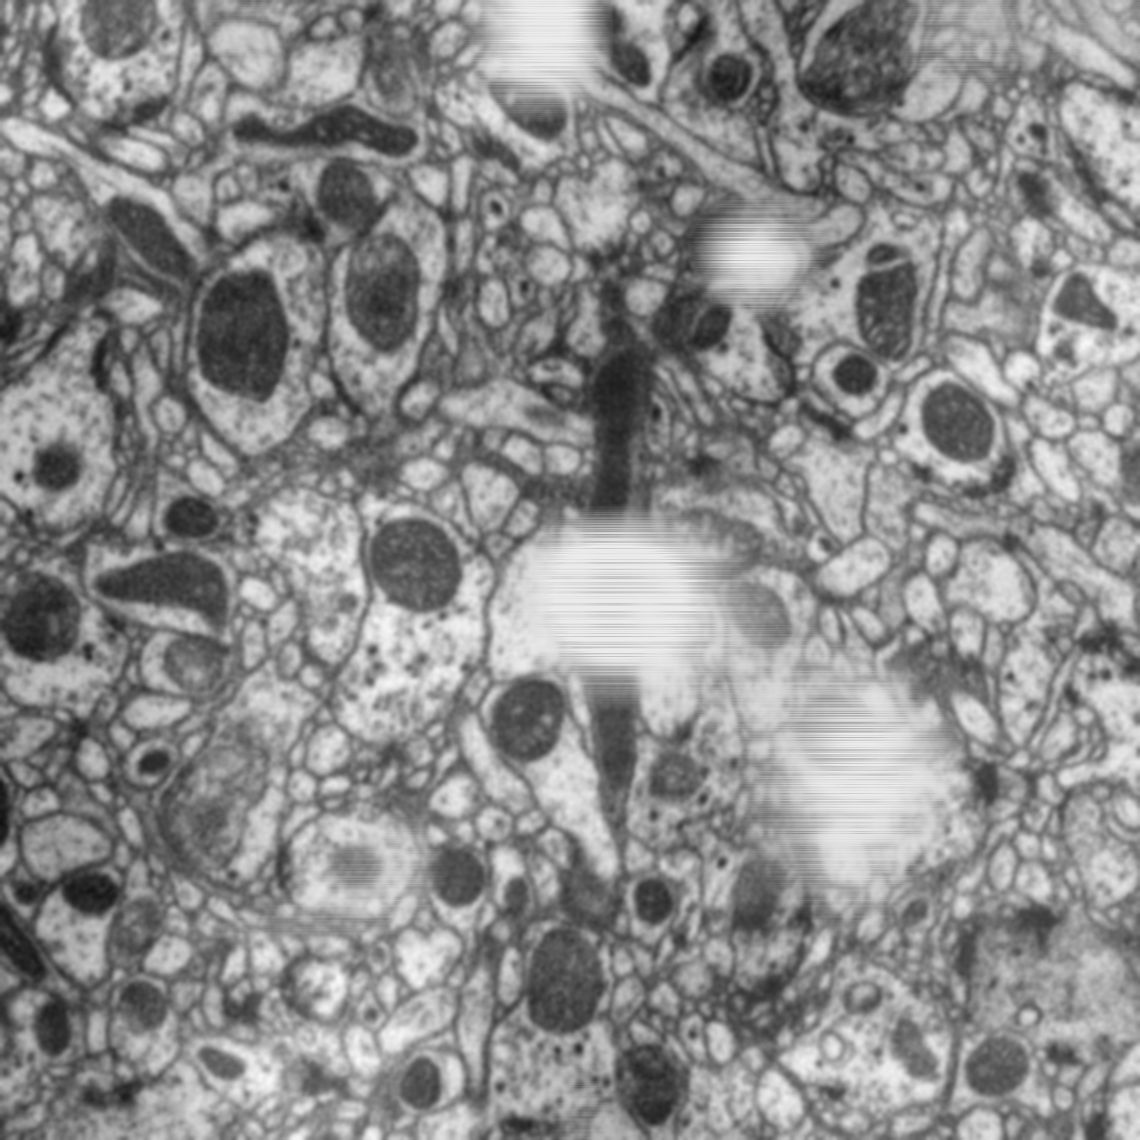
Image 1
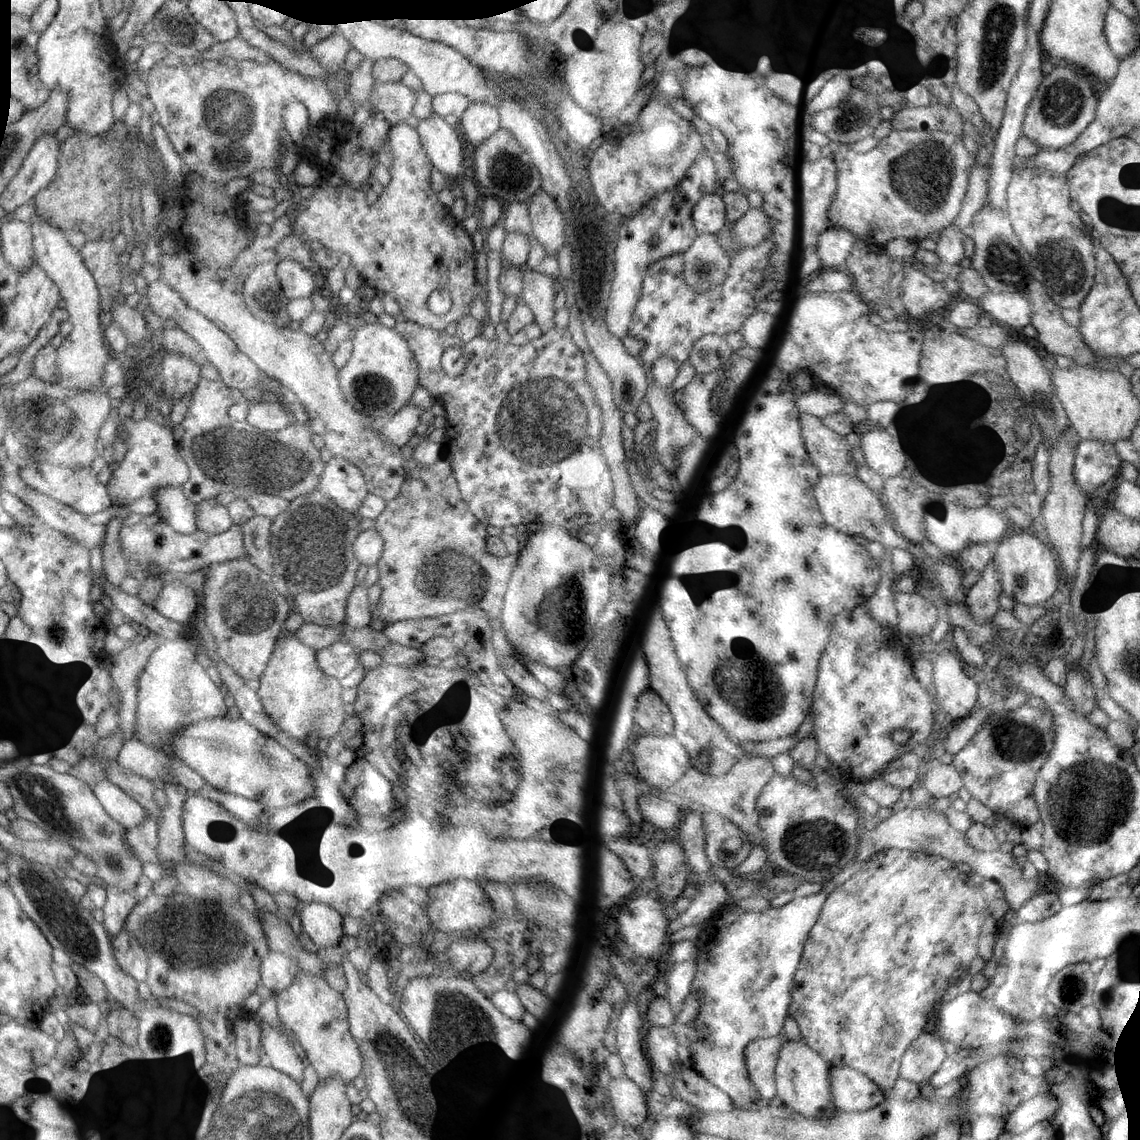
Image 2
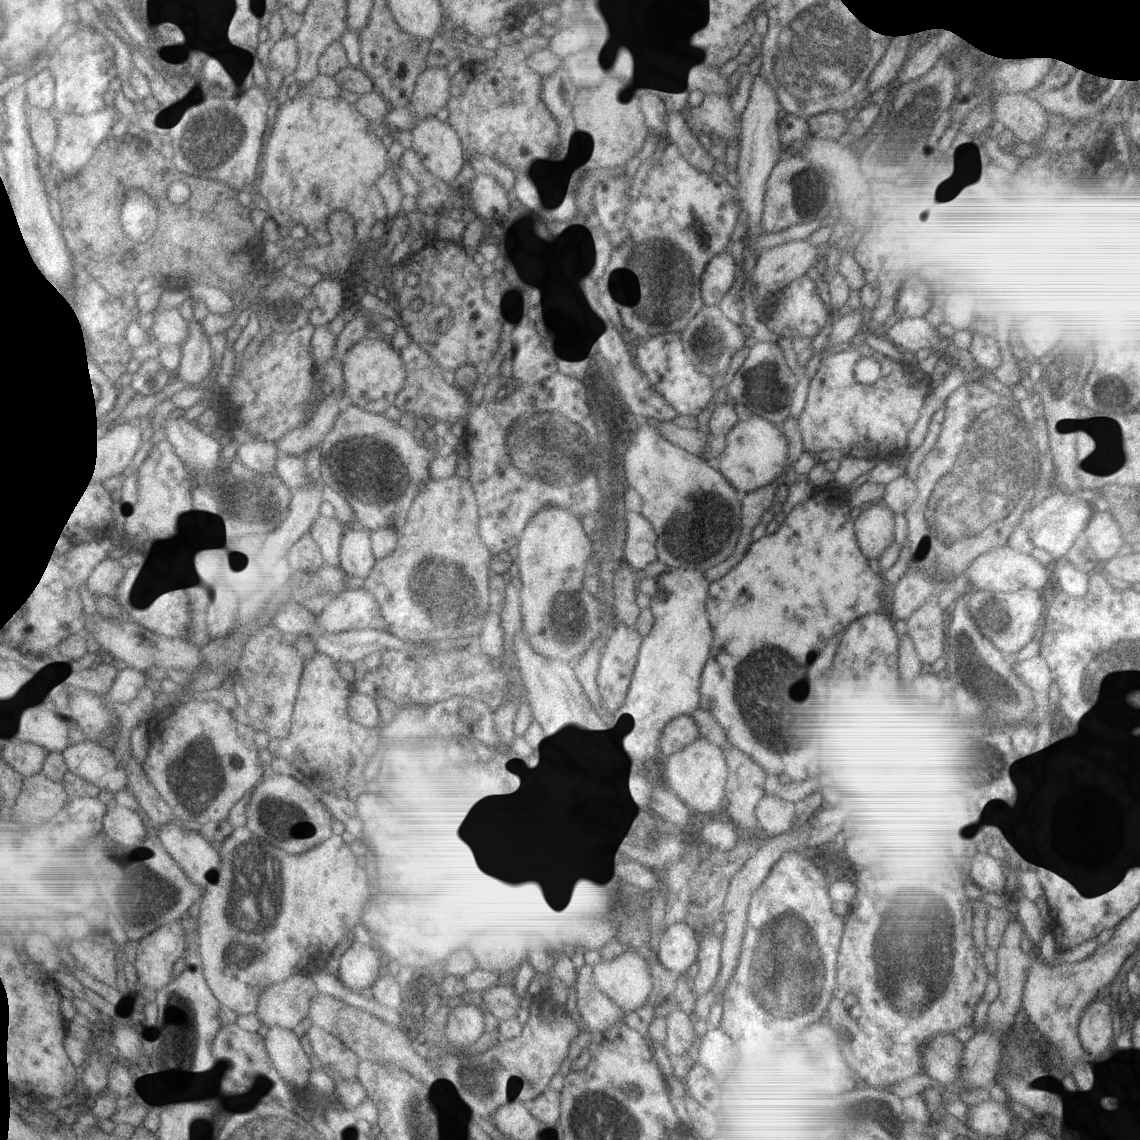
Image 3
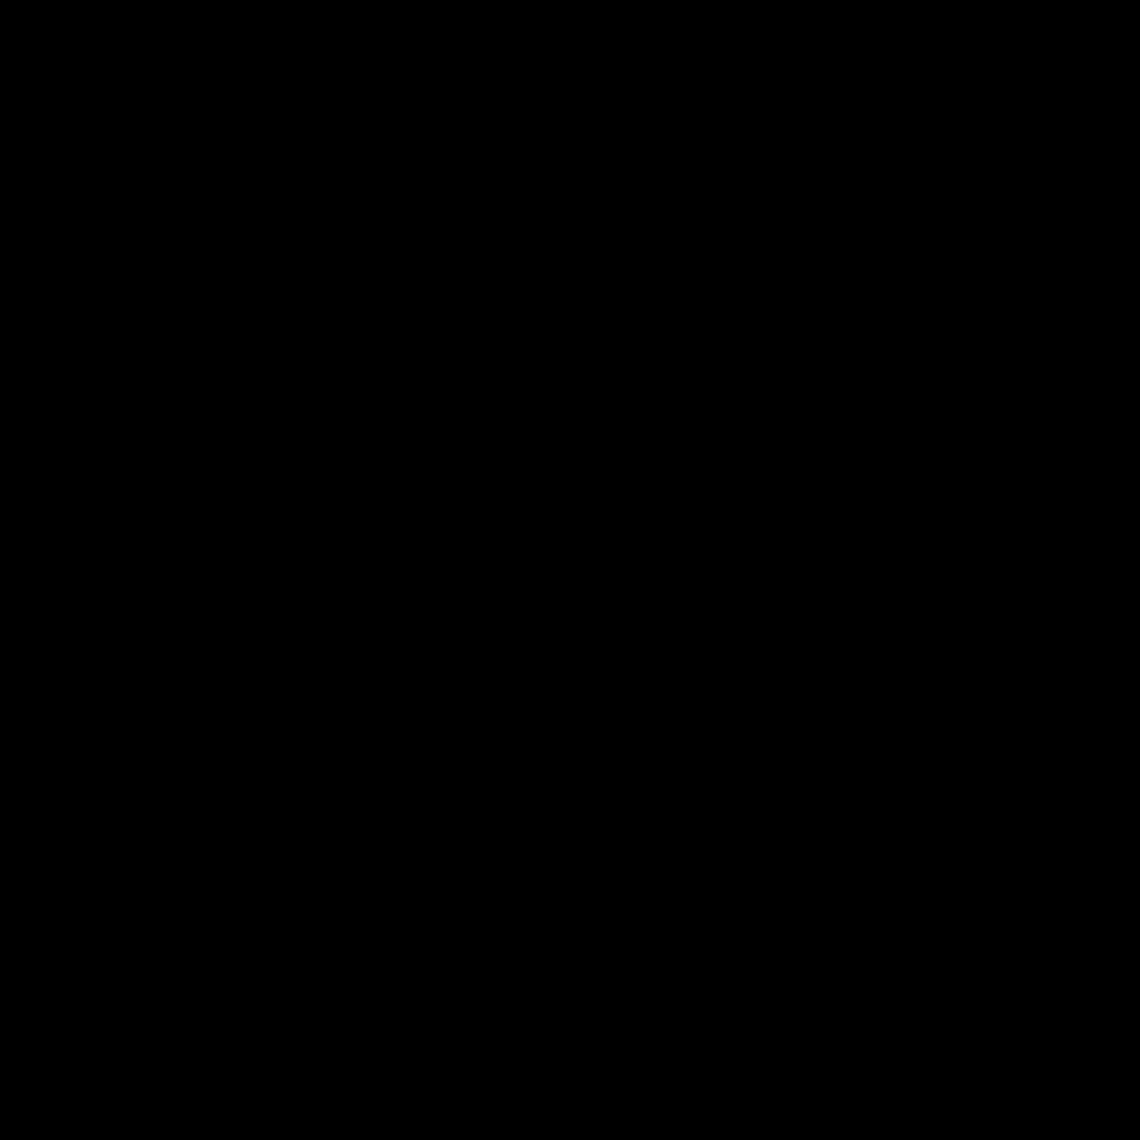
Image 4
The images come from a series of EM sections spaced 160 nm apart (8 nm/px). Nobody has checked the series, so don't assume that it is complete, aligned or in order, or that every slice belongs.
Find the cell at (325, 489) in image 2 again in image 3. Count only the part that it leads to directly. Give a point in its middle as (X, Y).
(358, 559)

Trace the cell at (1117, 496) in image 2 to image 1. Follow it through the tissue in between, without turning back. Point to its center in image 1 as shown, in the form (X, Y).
(90, 760)

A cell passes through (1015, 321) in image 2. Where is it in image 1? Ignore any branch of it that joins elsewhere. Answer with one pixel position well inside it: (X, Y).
(169, 956)

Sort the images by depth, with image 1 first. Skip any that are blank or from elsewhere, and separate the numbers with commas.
1, 3, 2

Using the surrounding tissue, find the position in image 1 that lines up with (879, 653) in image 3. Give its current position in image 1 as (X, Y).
(303, 617)

